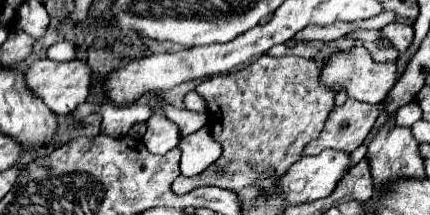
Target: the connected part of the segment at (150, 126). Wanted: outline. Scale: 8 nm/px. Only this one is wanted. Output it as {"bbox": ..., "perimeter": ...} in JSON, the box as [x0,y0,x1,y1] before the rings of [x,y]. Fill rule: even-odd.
{"bbox":[143,97,179,155],"perimeter":[[[153,97],[149,107],[153,109],[153,117],[147,121],[147,133],[143,137],[143,143],[151,153],[165,155],[173,147],[177,147],[179,127],[173,121],[165,119],[165,115],[163,115],[165,103],[159,97]]]}

